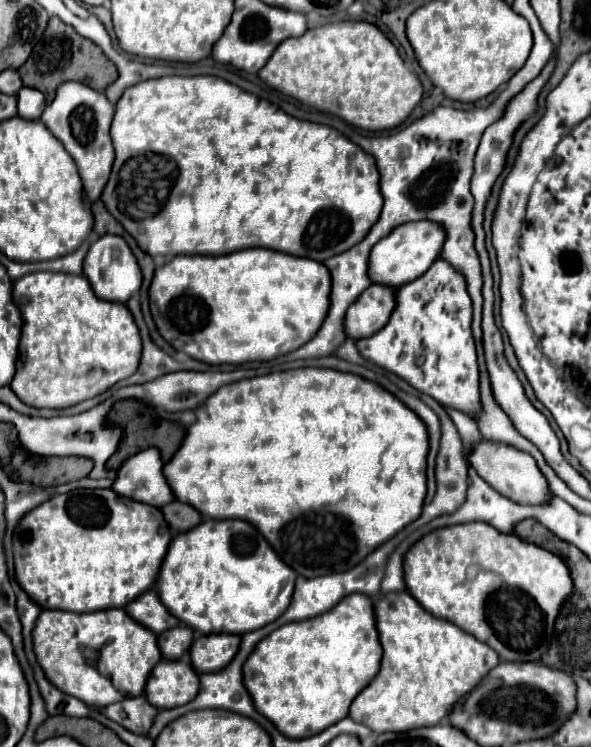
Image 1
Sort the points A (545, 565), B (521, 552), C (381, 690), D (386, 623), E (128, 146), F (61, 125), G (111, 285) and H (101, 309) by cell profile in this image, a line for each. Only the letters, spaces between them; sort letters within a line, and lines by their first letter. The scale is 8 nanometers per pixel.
A B
C D
E
F
G
H

